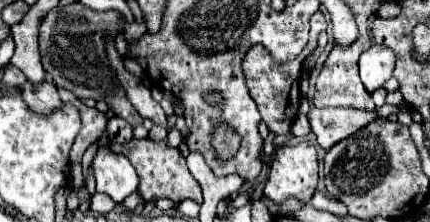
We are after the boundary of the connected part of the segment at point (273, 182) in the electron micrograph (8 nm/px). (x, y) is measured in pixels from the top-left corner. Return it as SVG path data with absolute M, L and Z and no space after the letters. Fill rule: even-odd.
M299 142L295 146L283 146L273 154L273 164L263 194L277 206L281 206L287 198L297 198L301 204L307 204L317 190L317 178L317 152L313 144Z

